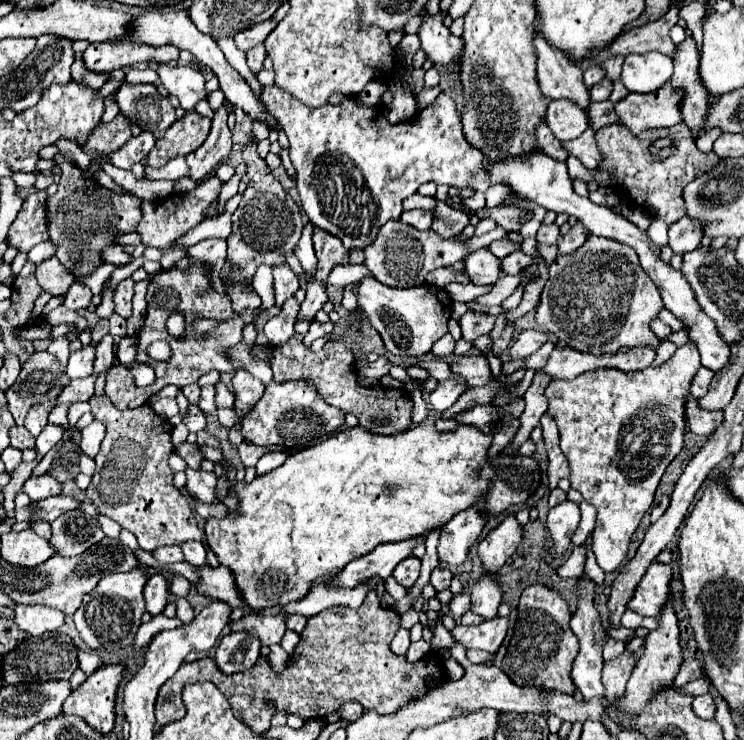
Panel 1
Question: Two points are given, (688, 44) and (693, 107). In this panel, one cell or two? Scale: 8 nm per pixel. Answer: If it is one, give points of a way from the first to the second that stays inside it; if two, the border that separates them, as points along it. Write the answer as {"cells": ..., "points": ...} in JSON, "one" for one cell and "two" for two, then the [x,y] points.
{"cells":"one","points":[[688,77]]}

